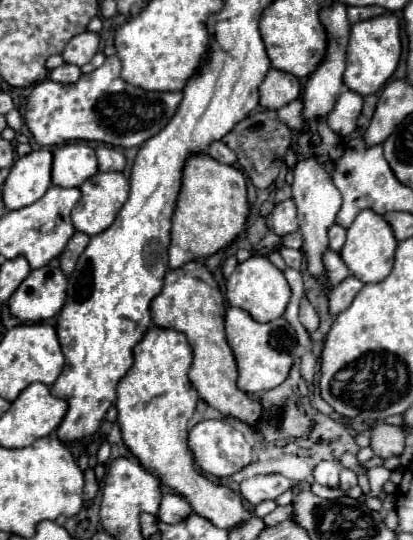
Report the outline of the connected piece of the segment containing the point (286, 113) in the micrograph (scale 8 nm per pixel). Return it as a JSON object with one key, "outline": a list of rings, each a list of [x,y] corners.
{"outline":[[[295,99],[295,101],[291,101],[289,105],[281,107],[281,109],[277,111],[277,117],[279,117],[285,125],[289,125],[291,129],[303,131],[303,129],[307,129],[307,127],[305,127],[305,123],[303,123],[303,119],[301,119],[301,109],[303,109],[303,103],[301,103],[299,99]]]}

